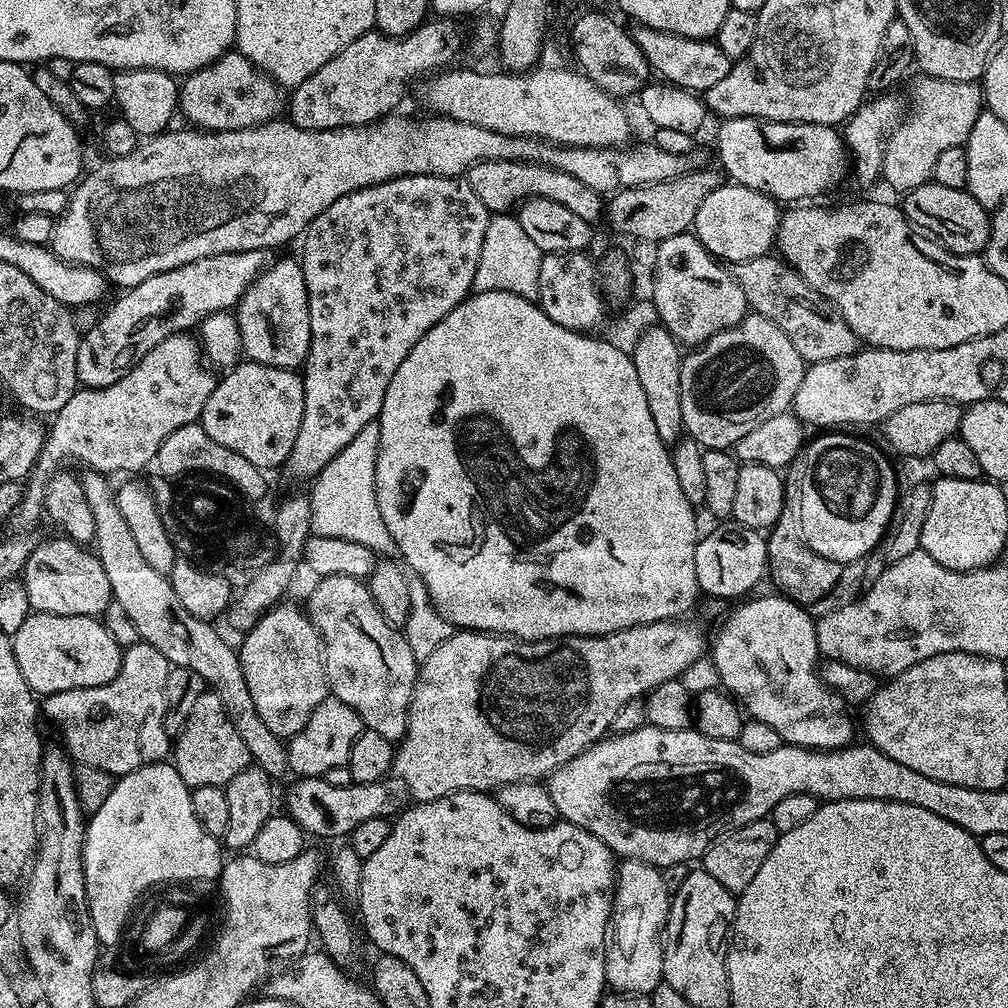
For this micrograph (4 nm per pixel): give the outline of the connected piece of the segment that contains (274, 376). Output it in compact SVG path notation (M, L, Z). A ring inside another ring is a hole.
M245 359L217 379L216 388L210 394L210 398L206 398L206 406L198 423L206 430L206 434L210 434L210 438L214 438L214 442L218 442L218 446L226 446L226 450L234 450L234 454L240 454L255 468L267 470L276 468L279 464L280 467L287 465L294 438L298 438L298 426L302 426L303 409L304 377L299 371L266 366Z

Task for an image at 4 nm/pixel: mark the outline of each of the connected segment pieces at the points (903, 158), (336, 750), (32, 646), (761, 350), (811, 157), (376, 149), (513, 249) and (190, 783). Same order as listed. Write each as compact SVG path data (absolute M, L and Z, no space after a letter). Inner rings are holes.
M921 75L919 79L912 84L911 111L900 121L900 125L888 134L888 140L884 143L880 174L883 183L888 183L897 194L909 192L918 186L929 183L934 174L936 159L945 150L959 148L967 144L970 130L974 128L974 122L978 118L978 114L985 107L984 94L979 83L970 80L954 82L953 80L943 80L942 78L926 75Z
M329 694L324 701L317 706L314 714L310 714L310 722L302 726L297 736L287 741L288 767L297 777L322 776L326 770L334 770L334 766L345 766L350 758L350 750L354 750L354 742L360 737L362 725L360 715L346 702L342 702L337 696Z
M32 612L10 639L14 658L18 658L18 670L22 670L22 678L26 678L33 693L41 697L75 688L102 686L113 680L120 669L122 650L114 642L114 638L110 638L110 632L106 630L103 619L94 616L59 616L45 612Z
M749 314L744 317L742 322L738 322L734 326L730 326L726 330L722 330L718 334L714 334L703 344L693 347L692 352L683 357L680 362L680 381L682 382L682 422L684 423L684 432L693 440L700 443L700 447L707 450L710 448L731 449L742 438L746 438L746 434L750 434L750 430L754 430L754 426L758 426L762 422L766 422L766 418L774 418L778 414L789 411L792 407L792 400L796 397L798 386L804 377L806 361L798 354L798 350L794 350L790 338L786 338L786 334L782 330L778 330L778 326L774 326L774 322L770 322L770 318L762 318L755 314Z
M758 118L721 119L719 124L716 156L723 175L731 183L758 190L777 202L811 201L811 196L830 191L848 171L847 145L833 125L787 124Z
M389 114L382 120L375 120L373 124L362 126L349 126L348 128L331 128L330 130L302 130L284 118L268 120L258 126L250 126L242 130L222 130L221 132L206 132L203 130L187 130L188 132L172 132L165 130L158 136L145 139L132 153L125 156L113 156L105 159L105 164L100 164L92 173L85 175L71 189L68 205L63 214L55 217L52 230L50 247L52 253L71 264L85 264L88 268L96 268L104 273L105 281L109 285L117 284L117 289L127 290L138 286L138 282L146 282L146 278L154 278L154 274L162 274L166 270L174 270L178 266L186 266L198 262L198 258L210 258L210 254L226 254L227 252L245 252L246 250L258 250L259 248L279 249L279 244L288 244L292 239L299 237L309 222L330 202L338 202L346 194L354 190L369 188L375 184L385 184L388 180L395 180L398 176L455 176L463 177L475 164L483 160L528 160L531 164L545 164L558 170L566 170L566 174L574 174L574 178L586 182L590 190L601 194L619 192L621 187L641 188L643 184L657 184L666 182L675 176L681 176L689 171L690 165L696 166L701 163L699 151L693 150L687 156L670 154L666 150L658 150L658 146L651 142L645 144L633 143L631 146L619 148L565 148L549 144L547 140L539 140L537 136L511 136L510 134L498 134L494 130L482 130L482 126L474 126L466 122L458 122L447 118L428 118L432 120L411 120L408 116L401 114Z
M492 214L488 217L486 238L482 238L482 255L478 258L478 270L474 270L472 292L509 292L527 300L536 300L536 265L540 248L530 242L522 222L515 214Z
M205 690L198 702L190 706L190 718L186 718L180 735L174 740L174 756L175 752L174 763L178 774L190 789L198 786L223 788L250 764L246 742L238 738L238 730L234 730L234 722L230 722L222 706L222 698L211 690Z

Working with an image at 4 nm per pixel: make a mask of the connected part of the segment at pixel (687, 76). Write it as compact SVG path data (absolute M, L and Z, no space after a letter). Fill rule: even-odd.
M636 24L634 35L638 42L638 50L646 58L649 69L656 72L661 81L674 84L678 88L686 88L689 92L702 94L710 86L722 82L726 74L730 74L734 61L726 58L722 50L712 40L691 40L678 34L670 34L662 30L648 28L644 24Z

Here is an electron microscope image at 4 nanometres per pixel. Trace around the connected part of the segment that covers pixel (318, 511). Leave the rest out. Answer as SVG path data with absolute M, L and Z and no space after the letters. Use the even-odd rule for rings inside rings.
M367 424L358 430L358 435L311 481L312 530L315 535L326 538L346 538L346 542L362 542L372 552L384 558L397 555L394 538L382 522L382 510L378 510L376 497L376 449L378 428Z

